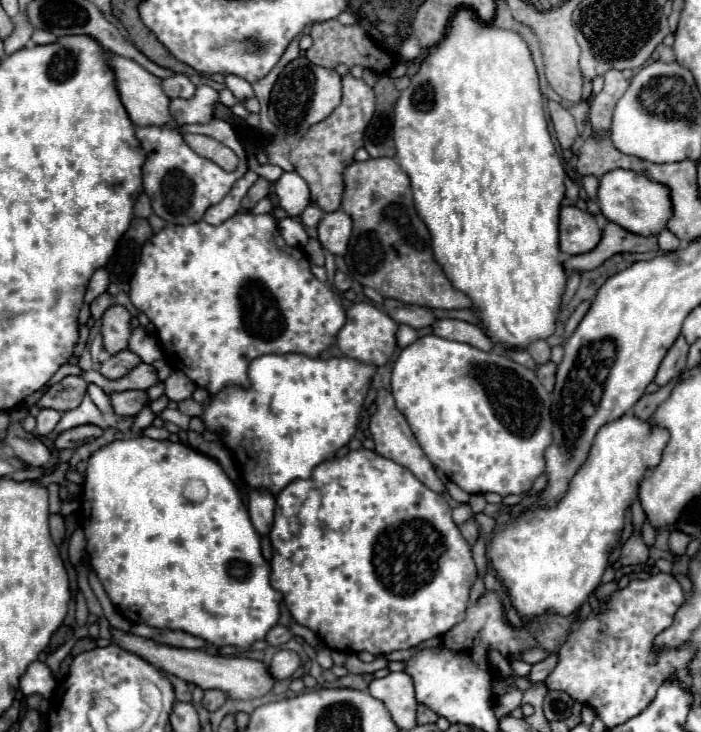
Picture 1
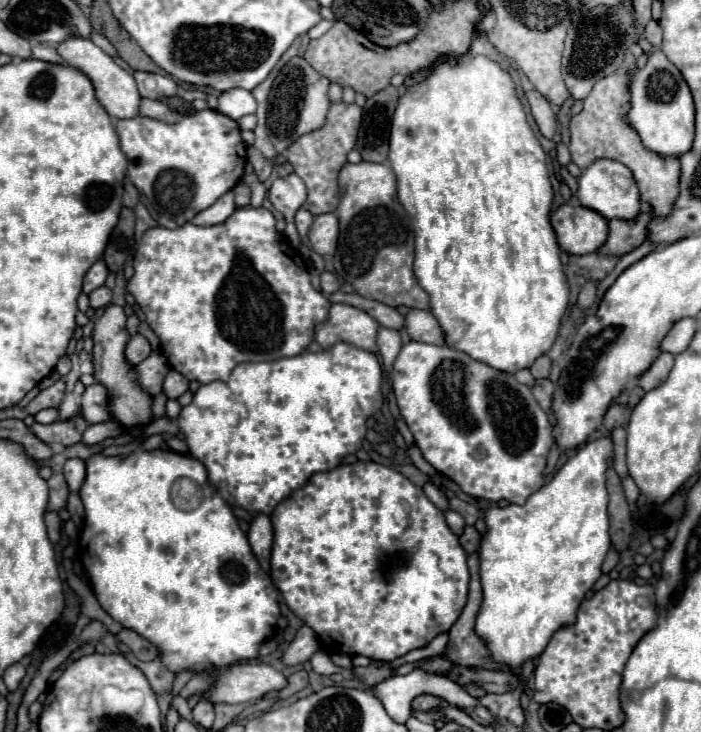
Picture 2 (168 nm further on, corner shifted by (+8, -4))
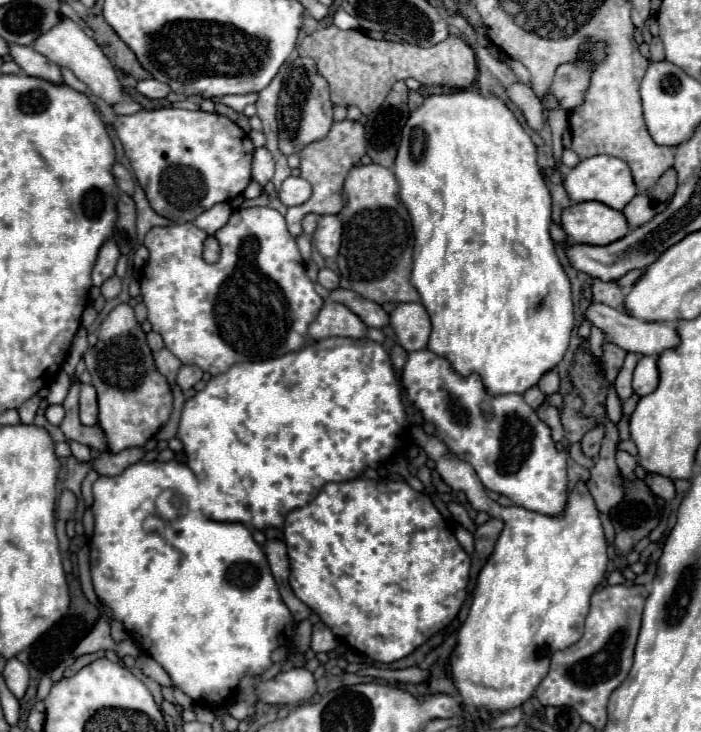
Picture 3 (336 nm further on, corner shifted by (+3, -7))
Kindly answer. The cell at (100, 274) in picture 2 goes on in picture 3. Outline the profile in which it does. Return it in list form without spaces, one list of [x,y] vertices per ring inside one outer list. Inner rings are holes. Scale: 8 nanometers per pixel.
[[[107,240],[97,256],[97,262],[93,266],[93,286],[101,286],[109,276],[115,274],[115,264],[119,258],[119,248],[113,240]]]

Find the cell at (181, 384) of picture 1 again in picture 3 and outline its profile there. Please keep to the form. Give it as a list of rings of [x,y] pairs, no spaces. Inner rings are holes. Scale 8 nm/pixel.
[[[181,366],[179,374],[177,374],[177,384],[181,386],[181,390],[189,390],[193,388],[199,380],[203,378],[203,370],[199,366]]]

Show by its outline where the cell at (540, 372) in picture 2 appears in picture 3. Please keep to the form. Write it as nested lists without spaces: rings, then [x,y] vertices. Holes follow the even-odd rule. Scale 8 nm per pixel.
[[[551,370],[551,372],[547,372],[547,374],[539,380],[539,390],[549,396],[549,394],[555,394],[555,392],[559,390],[559,384],[561,384],[559,374],[557,374],[555,370]]]

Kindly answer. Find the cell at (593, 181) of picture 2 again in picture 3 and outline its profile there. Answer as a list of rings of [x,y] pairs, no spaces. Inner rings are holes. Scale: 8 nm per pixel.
[[[591,156],[591,158],[583,158],[579,160],[577,166],[573,166],[565,180],[563,180],[563,186],[565,186],[565,192],[567,196],[573,200],[573,202],[585,202],[585,200],[597,200],[597,202],[603,202],[615,210],[621,210],[637,192],[635,188],[635,182],[631,178],[631,170],[629,166],[619,160],[619,158],[613,158],[613,156]]]

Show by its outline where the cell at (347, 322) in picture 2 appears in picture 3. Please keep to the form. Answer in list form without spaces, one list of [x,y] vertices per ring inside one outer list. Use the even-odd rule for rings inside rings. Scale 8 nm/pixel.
[[[325,302],[317,318],[309,324],[307,334],[313,340],[323,340],[329,336],[365,338],[365,330],[367,326],[347,306],[337,302]]]

